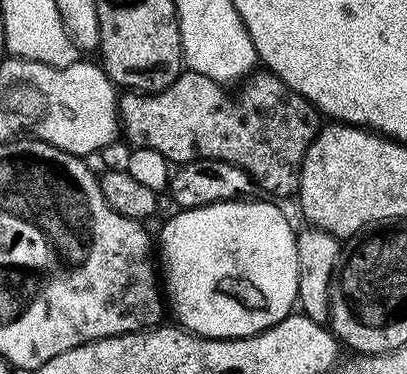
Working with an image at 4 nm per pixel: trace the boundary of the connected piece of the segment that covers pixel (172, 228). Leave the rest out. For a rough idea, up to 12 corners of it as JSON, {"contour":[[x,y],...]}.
{"contour":[[272,199],[161,228],[176,323],[254,336],[294,311],[297,232]]}

